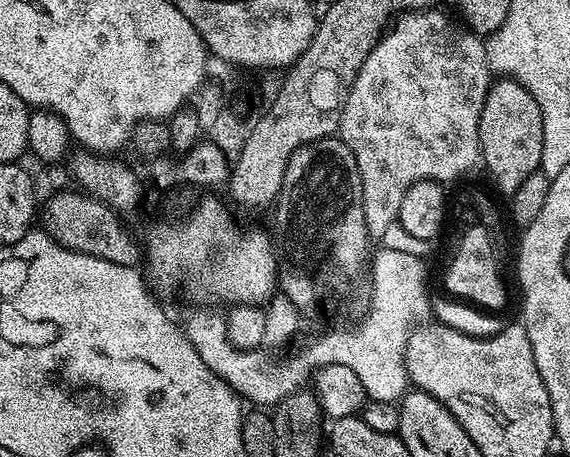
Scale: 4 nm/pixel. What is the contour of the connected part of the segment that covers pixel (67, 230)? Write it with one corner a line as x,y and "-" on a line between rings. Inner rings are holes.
82,191
55,192
47,200
47,205
42,205
41,220
43,216
42,231
46,232
56,244
81,254
89,254
93,258
105,258
105,262
117,262
121,266
136,267
141,260
141,244
135,241
135,236
123,225
124,217
111,205
96,200
94,196
84,194

